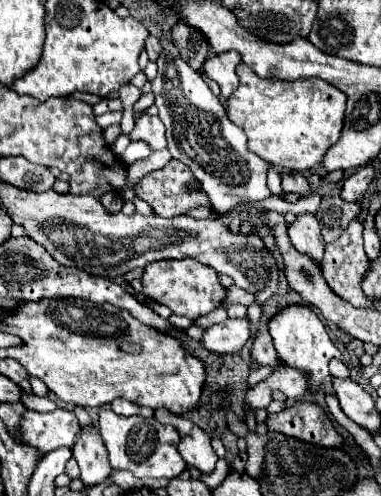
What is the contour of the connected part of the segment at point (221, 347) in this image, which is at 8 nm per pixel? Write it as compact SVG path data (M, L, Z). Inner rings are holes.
M226 319L220 325L212 325L202 333L202 347L224 355L224 353L238 353L246 341L250 339L250 327L246 319Z

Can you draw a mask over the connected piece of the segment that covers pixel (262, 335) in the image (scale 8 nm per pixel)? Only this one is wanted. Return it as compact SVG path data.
M260 327L254 345L252 345L252 357L258 361L258 365L272 365L274 369L280 365L280 361L276 359L276 349L272 345L272 337L268 333L268 327Z

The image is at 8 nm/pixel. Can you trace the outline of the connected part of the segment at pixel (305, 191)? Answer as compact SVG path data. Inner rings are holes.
M292 171L282 173L282 189L284 193L296 193L300 197L306 197L312 193L308 181L300 173L292 173Z

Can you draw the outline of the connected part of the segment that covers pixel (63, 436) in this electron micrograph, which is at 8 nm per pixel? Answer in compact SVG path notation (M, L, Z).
M26 409L20 421L22 421L18 429L20 443L38 449L42 453L40 457L62 445L70 447L80 431L76 415L68 409L56 409L50 413L38 413Z

